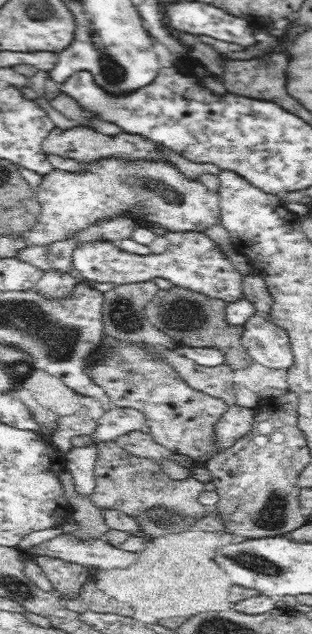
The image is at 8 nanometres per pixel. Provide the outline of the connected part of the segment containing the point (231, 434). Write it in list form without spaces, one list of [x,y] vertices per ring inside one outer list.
[[[230,405],[217,425],[221,447],[231,445],[237,438],[243,438],[245,431],[252,426],[252,409]]]

